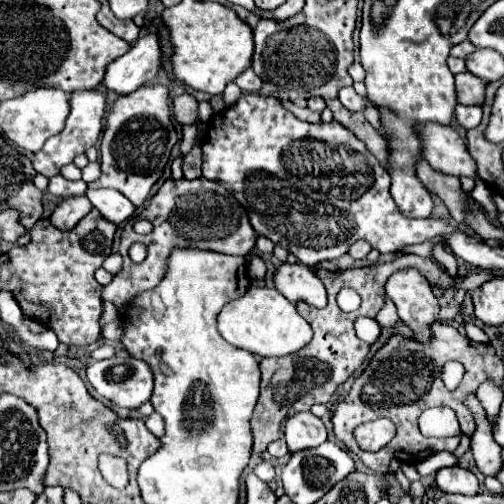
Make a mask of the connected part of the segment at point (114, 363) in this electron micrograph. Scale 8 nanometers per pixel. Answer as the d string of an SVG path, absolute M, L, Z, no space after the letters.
M119 353L115 357L111 357L111 359L103 359L103 361L97 361L97 363L89 365L87 367L87 379L103 399L111 401L117 407L137 409L145 401L149 401L149 397L153 393L151 367L147 363L143 363L141 359L135 359L135 357L125 355L125 353Z

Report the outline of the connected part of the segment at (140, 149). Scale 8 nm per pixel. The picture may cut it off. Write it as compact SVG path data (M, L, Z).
M143 85L137 91L119 97L107 115L105 131L101 135L101 175L89 183L89 189L115 189L135 207L141 207L147 201L153 185L163 175L177 139L179 135L173 125L169 91L163 85Z

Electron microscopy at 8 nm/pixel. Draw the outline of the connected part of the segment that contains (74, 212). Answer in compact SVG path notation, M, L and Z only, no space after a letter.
M85 195L63 199L55 207L55 211L51 215L51 223L61 231L71 231L91 209L93 209L93 205Z

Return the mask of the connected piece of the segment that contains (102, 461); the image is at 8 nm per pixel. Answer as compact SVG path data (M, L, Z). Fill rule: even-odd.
M99 455L99 469L103 477L109 481L109 485L123 489L129 483L129 473L127 473L127 461L123 457L113 457L113 455Z

